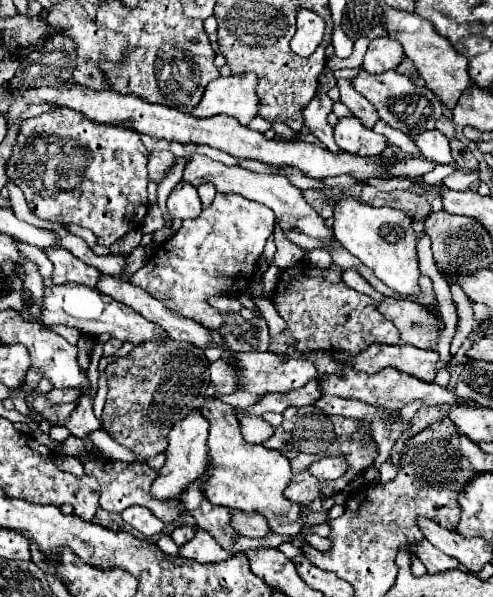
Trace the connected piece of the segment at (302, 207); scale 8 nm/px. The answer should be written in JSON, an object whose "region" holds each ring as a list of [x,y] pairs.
{"region":[[[194,155],[186,163],[184,181],[192,183],[194,187],[210,181],[222,193],[238,193],[238,195],[242,195],[242,197],[246,197],[250,201],[256,201],[256,203],[262,203],[262,205],[270,207],[274,211],[276,223],[282,227],[282,231],[298,229],[298,231],[306,233],[308,237],[314,237],[314,239],[324,241],[326,245],[330,245],[332,239],[334,239],[332,229],[328,229],[324,225],[324,219],[306,203],[302,191],[296,189],[294,185],[290,185],[290,181],[284,175],[260,175],[260,173],[252,173],[248,169],[242,169],[242,167],[226,167],[222,163],[216,163],[212,159],[208,159],[206,155]]]}

